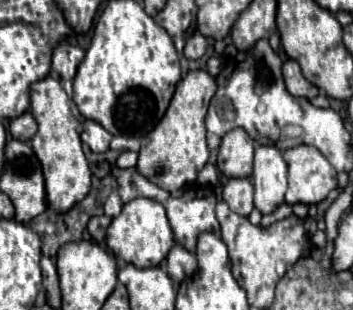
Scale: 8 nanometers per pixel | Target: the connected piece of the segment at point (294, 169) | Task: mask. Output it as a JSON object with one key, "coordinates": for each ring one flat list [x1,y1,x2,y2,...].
{"coordinates":[[296,145,284,151,288,163,286,203,316,205,336,187,336,169,312,145]]}

